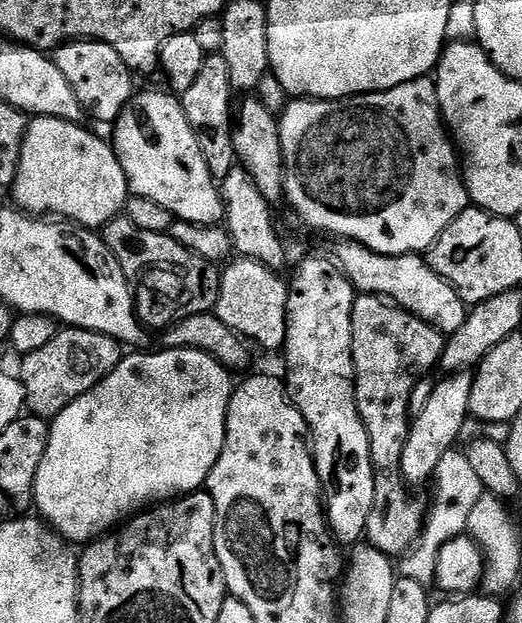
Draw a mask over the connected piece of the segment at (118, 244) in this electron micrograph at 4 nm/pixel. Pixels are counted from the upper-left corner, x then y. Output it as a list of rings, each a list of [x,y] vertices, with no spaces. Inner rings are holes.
[[[122,215],[108,221],[99,236],[111,255],[115,255],[119,267],[123,267],[123,275],[133,291],[137,320],[142,326],[164,331],[176,321],[216,310],[222,270],[214,262],[187,251],[168,232],[140,230]]]

